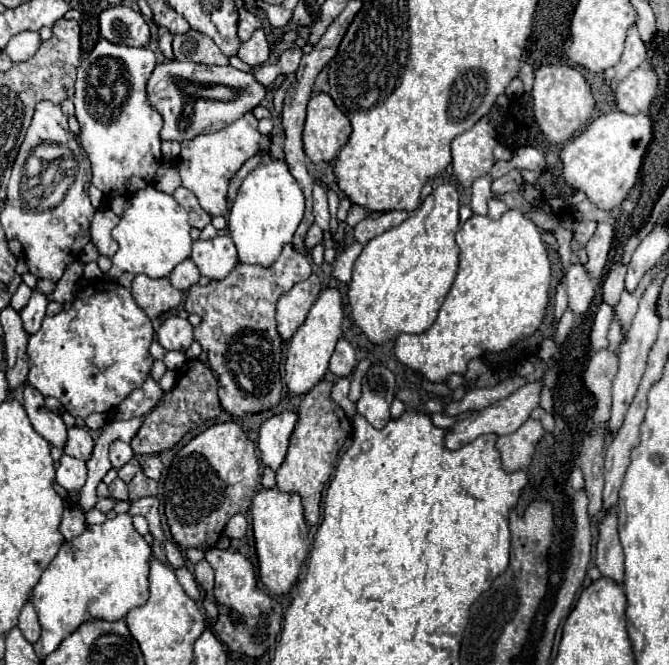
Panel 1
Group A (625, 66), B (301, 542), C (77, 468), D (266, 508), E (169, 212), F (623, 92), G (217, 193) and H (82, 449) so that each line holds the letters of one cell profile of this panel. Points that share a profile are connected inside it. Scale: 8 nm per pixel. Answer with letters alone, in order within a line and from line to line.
A
B D
C
E
F
G
H

